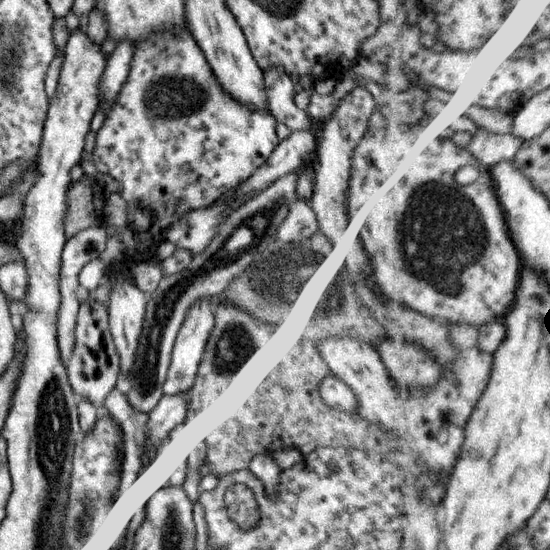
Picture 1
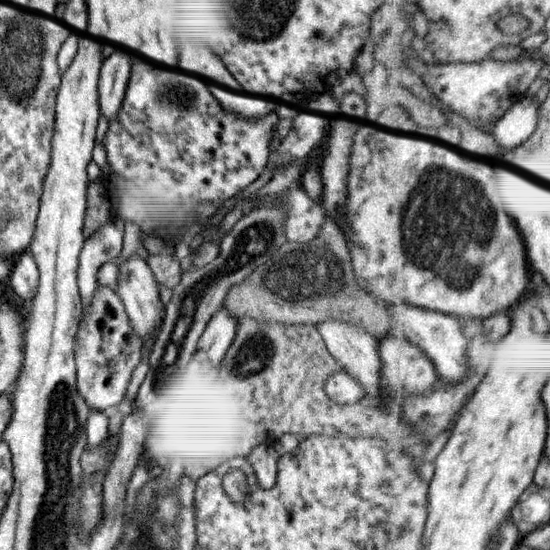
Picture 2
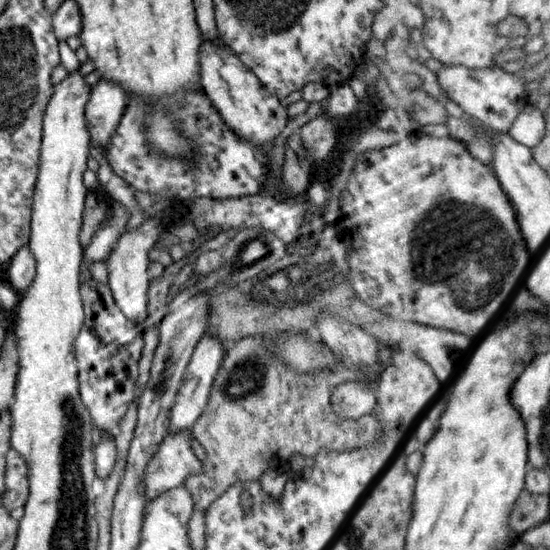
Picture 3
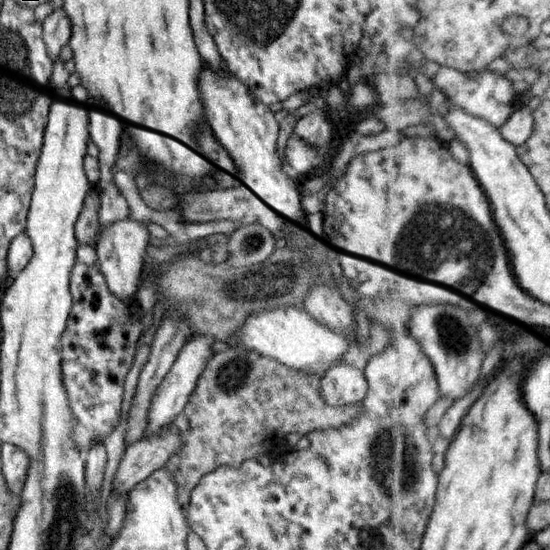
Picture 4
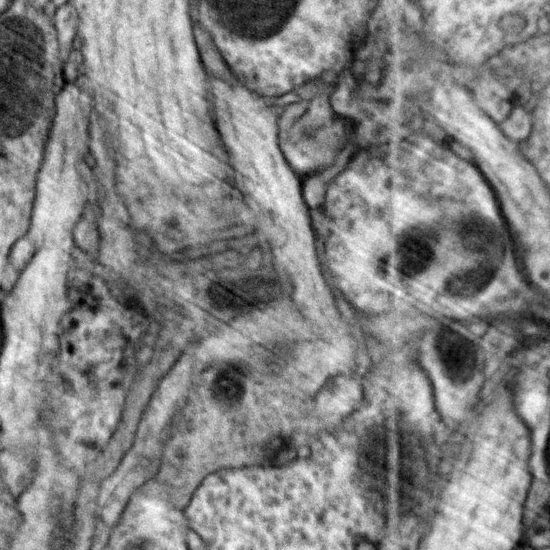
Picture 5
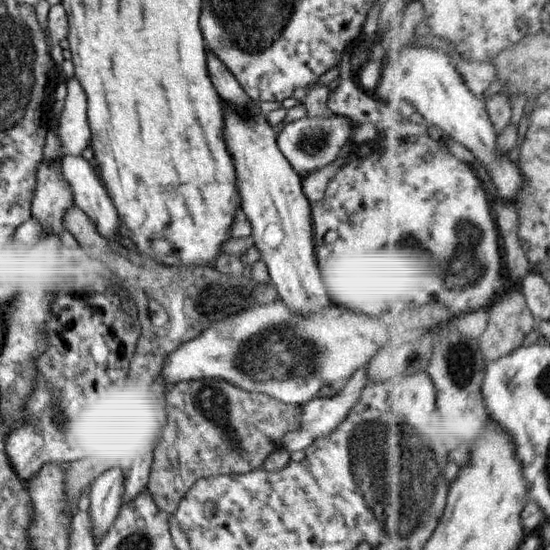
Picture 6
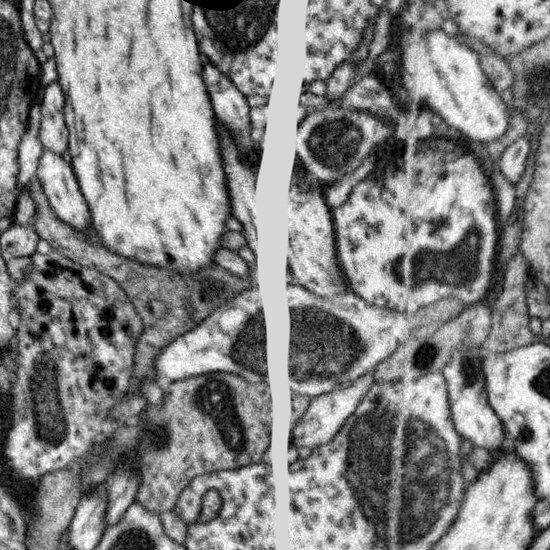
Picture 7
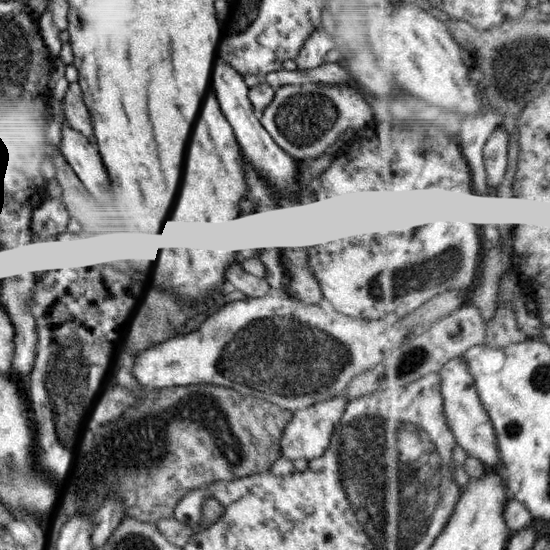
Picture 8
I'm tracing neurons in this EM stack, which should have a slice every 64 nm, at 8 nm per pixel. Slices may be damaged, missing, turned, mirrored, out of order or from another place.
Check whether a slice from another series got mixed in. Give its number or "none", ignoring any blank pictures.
none

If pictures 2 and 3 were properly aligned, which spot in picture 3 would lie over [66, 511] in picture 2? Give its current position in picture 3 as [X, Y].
[82, 523]

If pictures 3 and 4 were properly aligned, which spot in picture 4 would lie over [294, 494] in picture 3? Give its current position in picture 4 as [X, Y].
[286, 471]

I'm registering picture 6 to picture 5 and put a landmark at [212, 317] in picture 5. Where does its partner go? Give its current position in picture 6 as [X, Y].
[199, 326]

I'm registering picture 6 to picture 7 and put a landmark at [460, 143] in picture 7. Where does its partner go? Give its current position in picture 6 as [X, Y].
[443, 142]

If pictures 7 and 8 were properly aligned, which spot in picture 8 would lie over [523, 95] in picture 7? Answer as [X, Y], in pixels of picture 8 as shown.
[499, 78]

